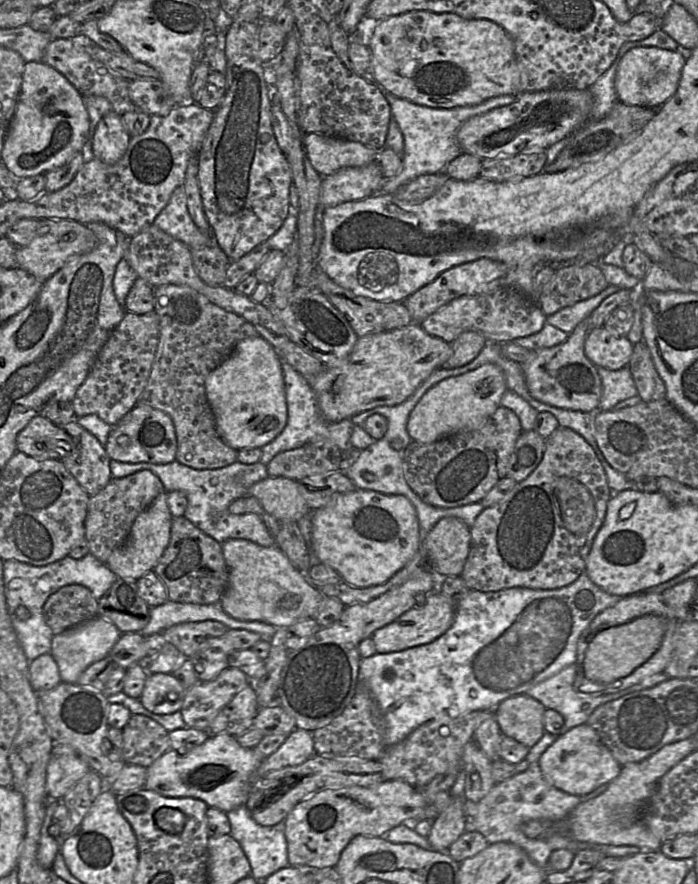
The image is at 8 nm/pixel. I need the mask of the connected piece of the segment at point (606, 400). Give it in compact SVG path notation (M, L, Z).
M628 366L618 370L596 367L602 382L598 411L612 410L620 401L637 396L638 391Z

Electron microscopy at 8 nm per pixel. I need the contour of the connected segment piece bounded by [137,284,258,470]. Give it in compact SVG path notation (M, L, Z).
M160 285L155 287L154 297L154 311L159 317L159 343L148 383L137 404L150 406L170 416L177 438L175 461L198 470L231 465L237 461L238 451L226 445L216 431L214 415L206 397L205 379L230 356L237 342L258 336L258 333L243 317L213 304L188 286Z

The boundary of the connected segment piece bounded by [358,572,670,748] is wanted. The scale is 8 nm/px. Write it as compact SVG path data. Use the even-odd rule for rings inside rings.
M585 572L573 583L557 589L514 587L497 592L470 590L457 603L452 626L434 641L399 652L376 653L368 658L361 658L358 680L373 692L383 714L385 748L403 741L416 728L430 720L440 717L457 718L473 711L495 709L504 700L525 693L545 708L560 713L567 732L586 724L597 707L670 679L665 673L654 674L611 694L586 694L575 690L578 640L600 612L614 606L621 598L602 590Z

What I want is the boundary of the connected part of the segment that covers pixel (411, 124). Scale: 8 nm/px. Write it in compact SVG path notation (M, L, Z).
M383 91L390 107L392 118L399 125L404 137L402 155L403 170L397 176L385 181L382 193L395 193L401 186L418 176L443 173L445 167L459 154L465 153L457 141L457 132L469 118L515 102L519 94L500 95L489 98L480 104L454 108L431 108L418 105L406 99Z

